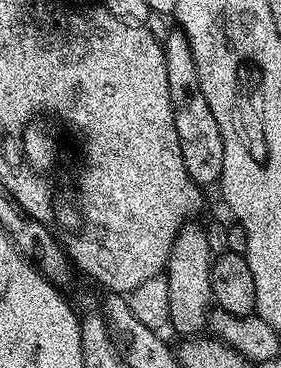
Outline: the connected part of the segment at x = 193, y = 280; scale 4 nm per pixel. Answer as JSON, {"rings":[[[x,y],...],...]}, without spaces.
{"rings":[[[188,222],[176,234],[172,242],[170,257],[164,269],[168,284],[168,302],[170,303],[169,327],[179,332],[179,337],[194,338],[208,324],[212,312],[212,297],[210,294],[210,267],[215,258],[215,252],[208,246],[208,234],[205,227],[198,222]]]}

